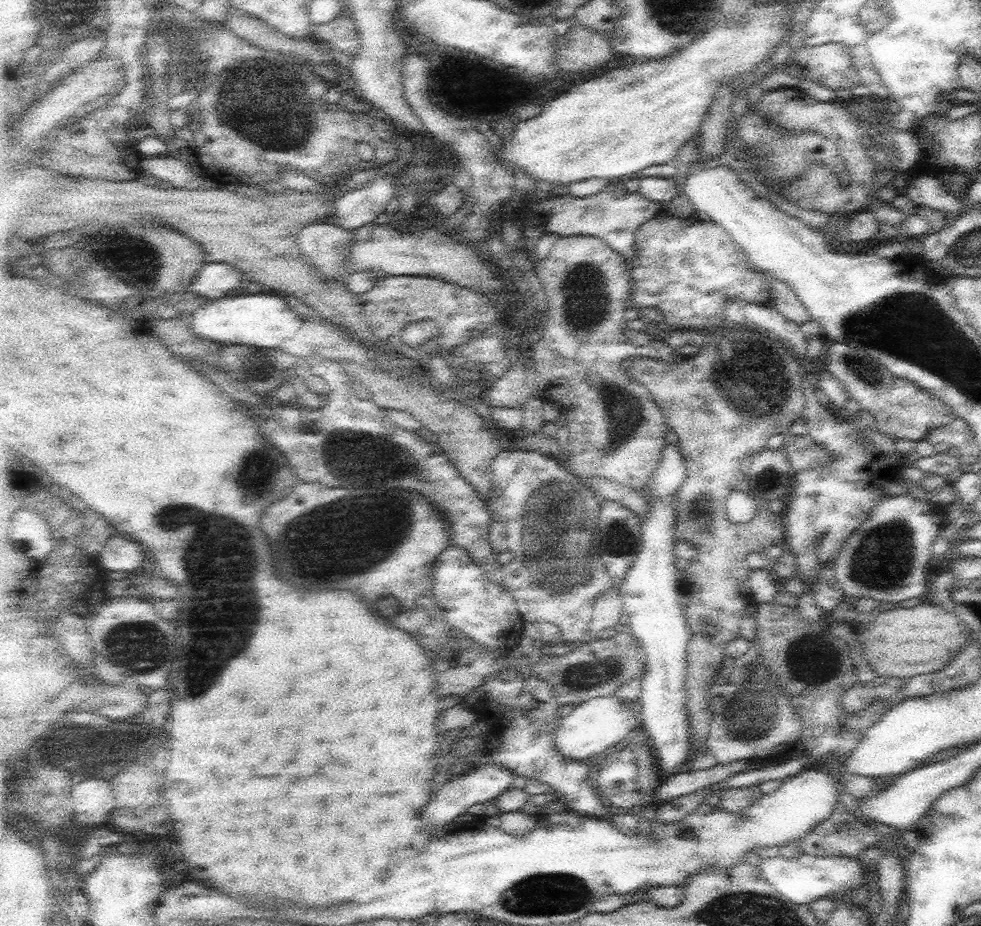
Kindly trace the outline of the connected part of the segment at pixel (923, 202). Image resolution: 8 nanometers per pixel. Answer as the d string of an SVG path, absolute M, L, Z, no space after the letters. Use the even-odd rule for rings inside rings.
M916 173L905 195L910 205L918 208L928 207L946 214L958 212L964 205L964 201L958 200L938 176L928 173Z

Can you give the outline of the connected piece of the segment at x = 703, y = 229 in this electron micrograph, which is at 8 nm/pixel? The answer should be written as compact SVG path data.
M662 211L660 214L656 215L652 219L649 219L646 223L640 226L640 229L637 231L636 237L636 251L637 251L637 261L634 261L634 266L632 267L632 294L631 294L631 306L633 308L648 308L656 307L659 311L663 312L665 316L665 322L670 324L672 328L677 328L676 330L694 330L694 331L708 331L710 329L718 328L722 326L724 320L724 309L726 308L727 302L729 300L734 300L734 298L740 298L740 300L751 303L758 303L759 305L766 305L772 301L771 298L771 285L768 283L767 275L760 273L750 263L748 255L744 253L744 250L733 240L732 236L722 227L720 224L716 224L712 220L704 221L698 218L695 218L694 215L691 215L689 218L676 218L676 216L670 216L667 212Z

